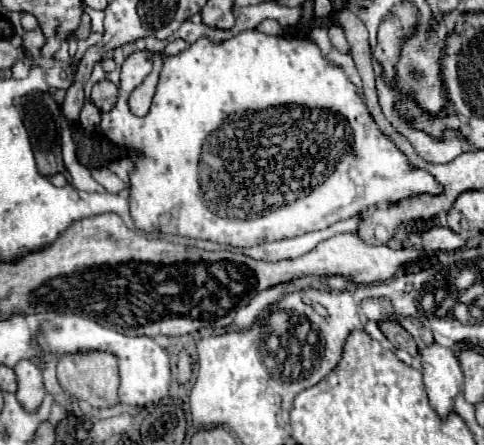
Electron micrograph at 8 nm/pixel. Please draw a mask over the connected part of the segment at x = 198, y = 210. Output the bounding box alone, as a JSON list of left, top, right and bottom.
[101,29,441,247]

